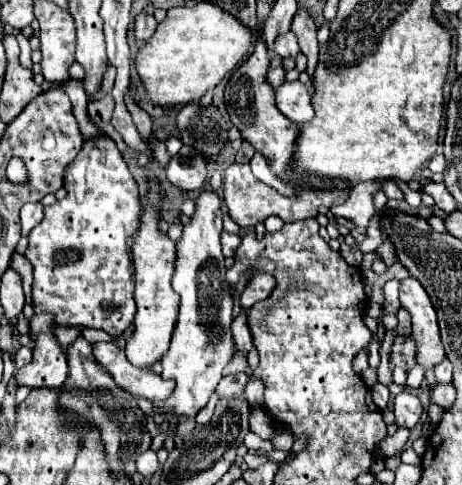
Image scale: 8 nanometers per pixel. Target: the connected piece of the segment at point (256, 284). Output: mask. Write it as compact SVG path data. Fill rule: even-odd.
M255 273L245 291L241 293L241 309L251 309L255 303L267 299L271 295L271 291L275 289L275 277L269 273Z

